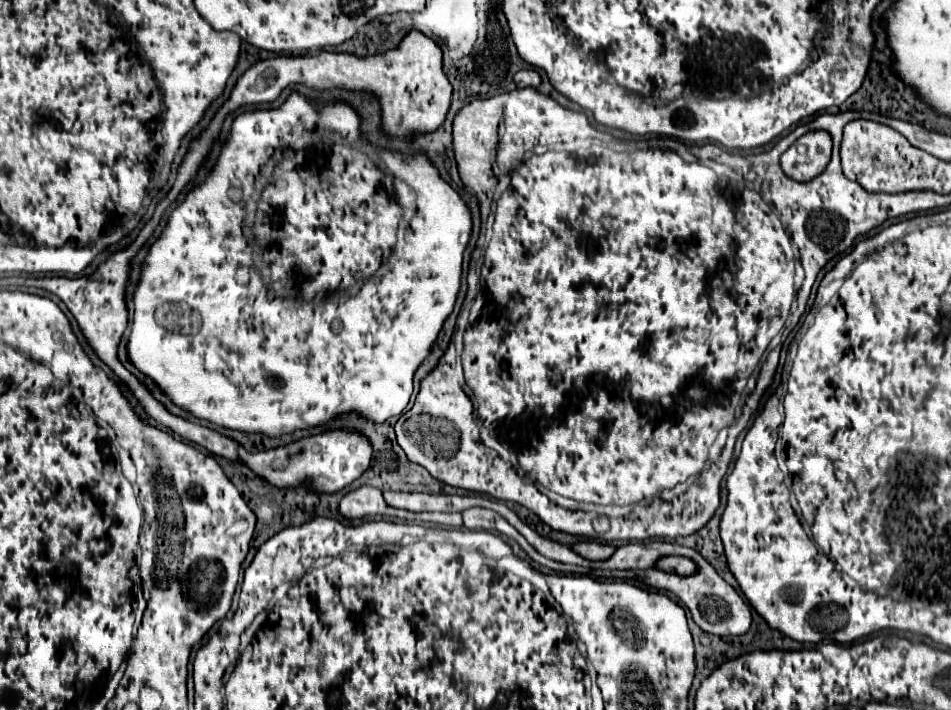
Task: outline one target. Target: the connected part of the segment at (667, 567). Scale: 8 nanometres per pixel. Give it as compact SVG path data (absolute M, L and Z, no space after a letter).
M666 557L666 559L660 559L656 567L662 569L662 571L676 573L676 575L692 575L692 573L696 573L696 563L692 563L690 559L684 559L684 557Z

